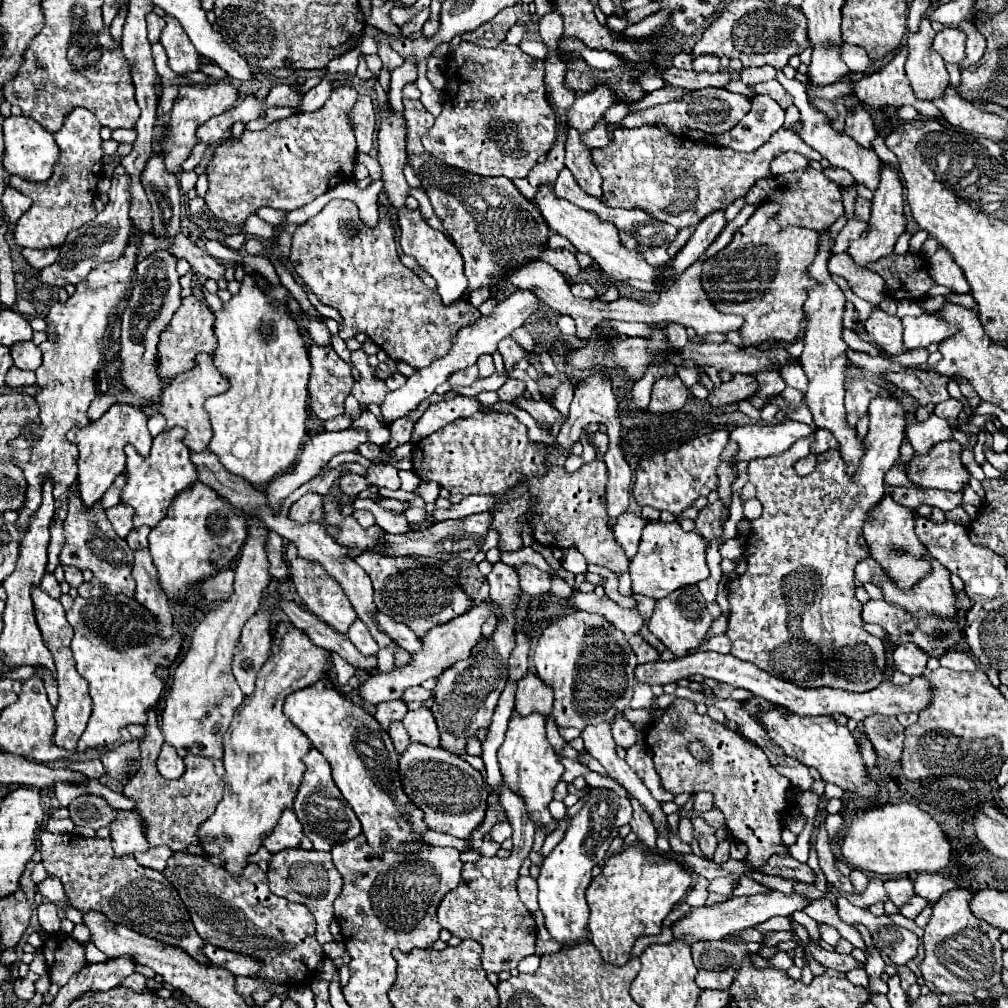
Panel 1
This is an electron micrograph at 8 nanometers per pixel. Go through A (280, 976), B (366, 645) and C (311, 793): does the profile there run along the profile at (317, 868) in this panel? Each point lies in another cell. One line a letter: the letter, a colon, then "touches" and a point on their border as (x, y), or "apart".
A: touches (295, 902)
B: apart
C: touches (321, 850)

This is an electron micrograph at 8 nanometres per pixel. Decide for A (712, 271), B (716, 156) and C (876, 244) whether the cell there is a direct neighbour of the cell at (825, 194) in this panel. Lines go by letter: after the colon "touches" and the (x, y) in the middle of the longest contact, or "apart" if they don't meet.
A: touches (788, 224)
B: touches (756, 184)
C: apart

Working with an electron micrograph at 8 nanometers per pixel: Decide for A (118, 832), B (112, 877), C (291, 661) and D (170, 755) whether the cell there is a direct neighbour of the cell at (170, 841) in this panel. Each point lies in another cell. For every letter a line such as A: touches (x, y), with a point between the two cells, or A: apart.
A: touches (142, 827)
B: apart
C: touches (217, 803)
D: touches (164, 776)

